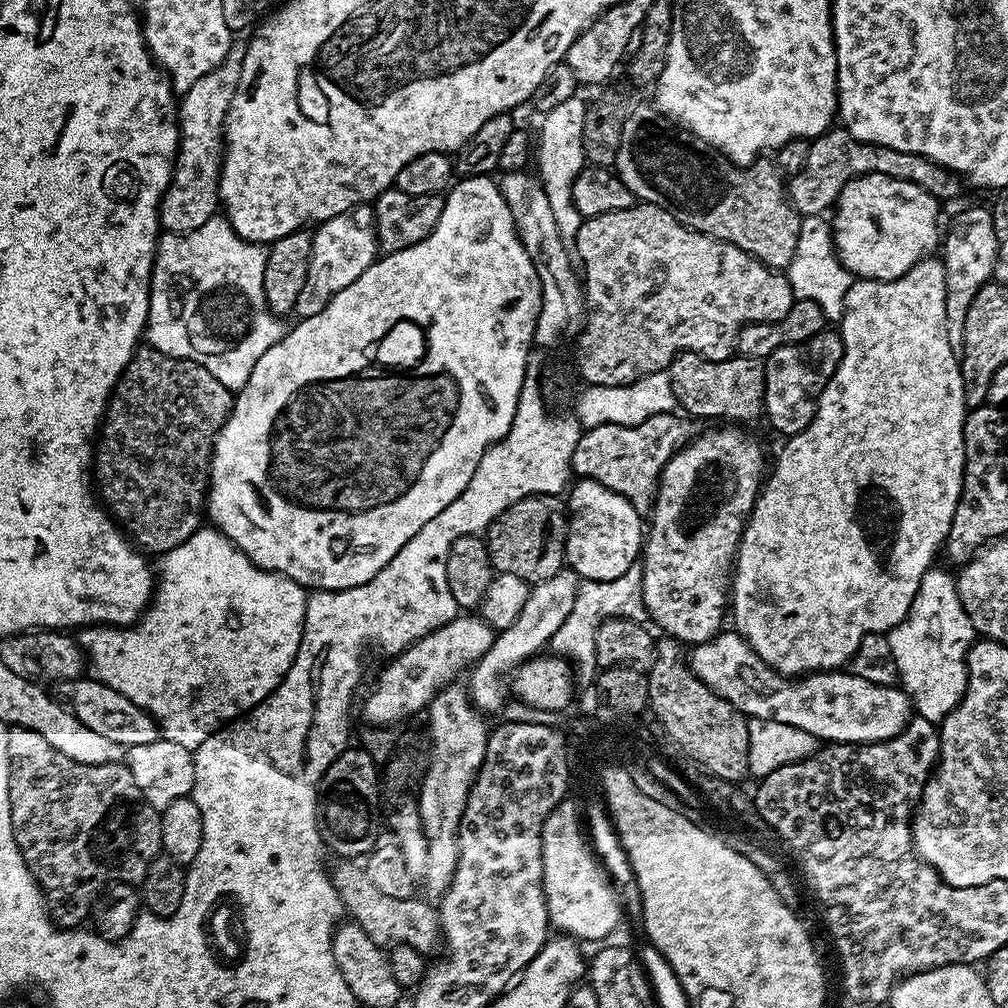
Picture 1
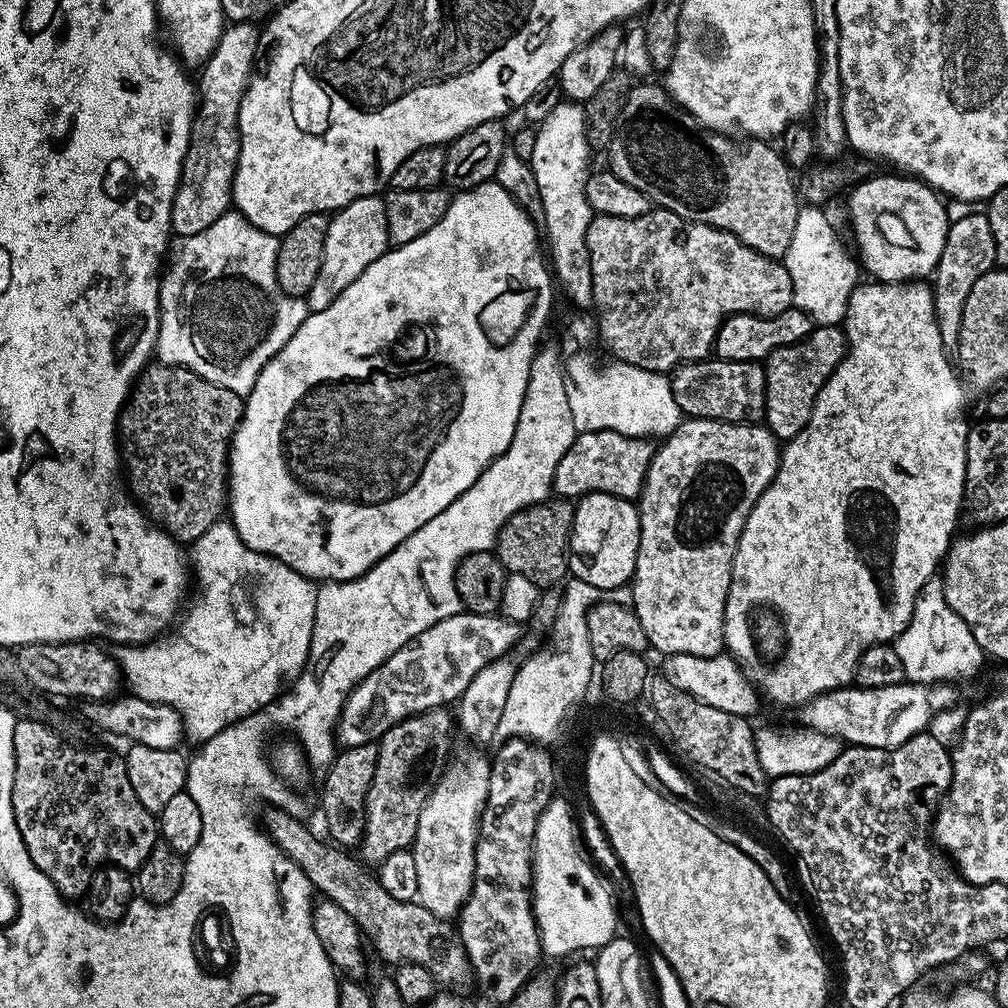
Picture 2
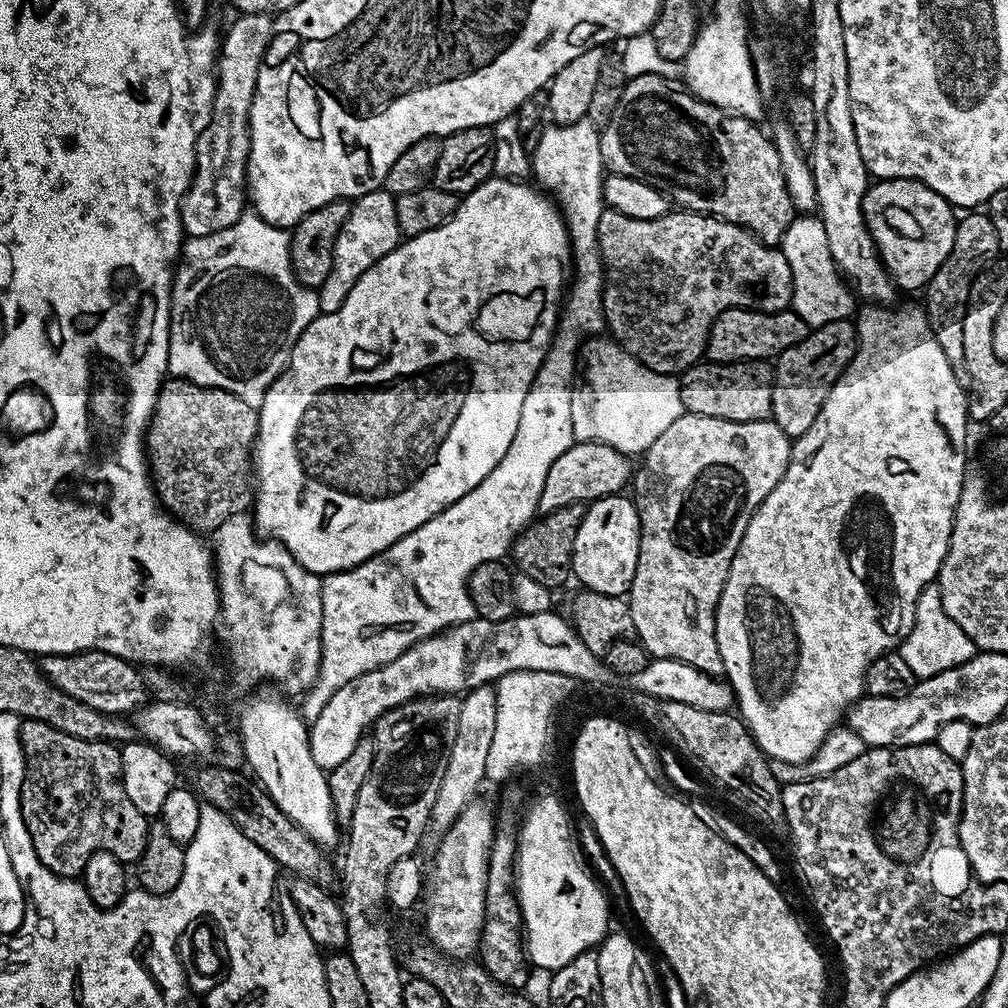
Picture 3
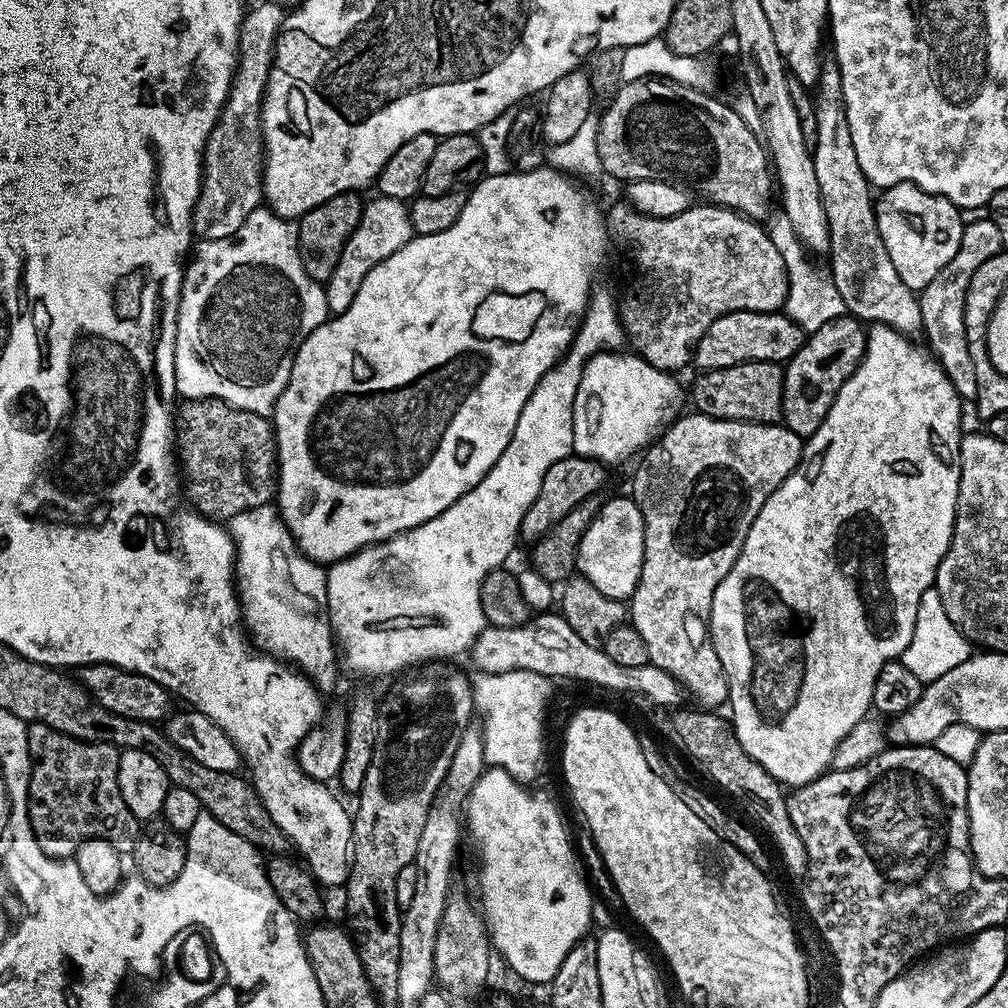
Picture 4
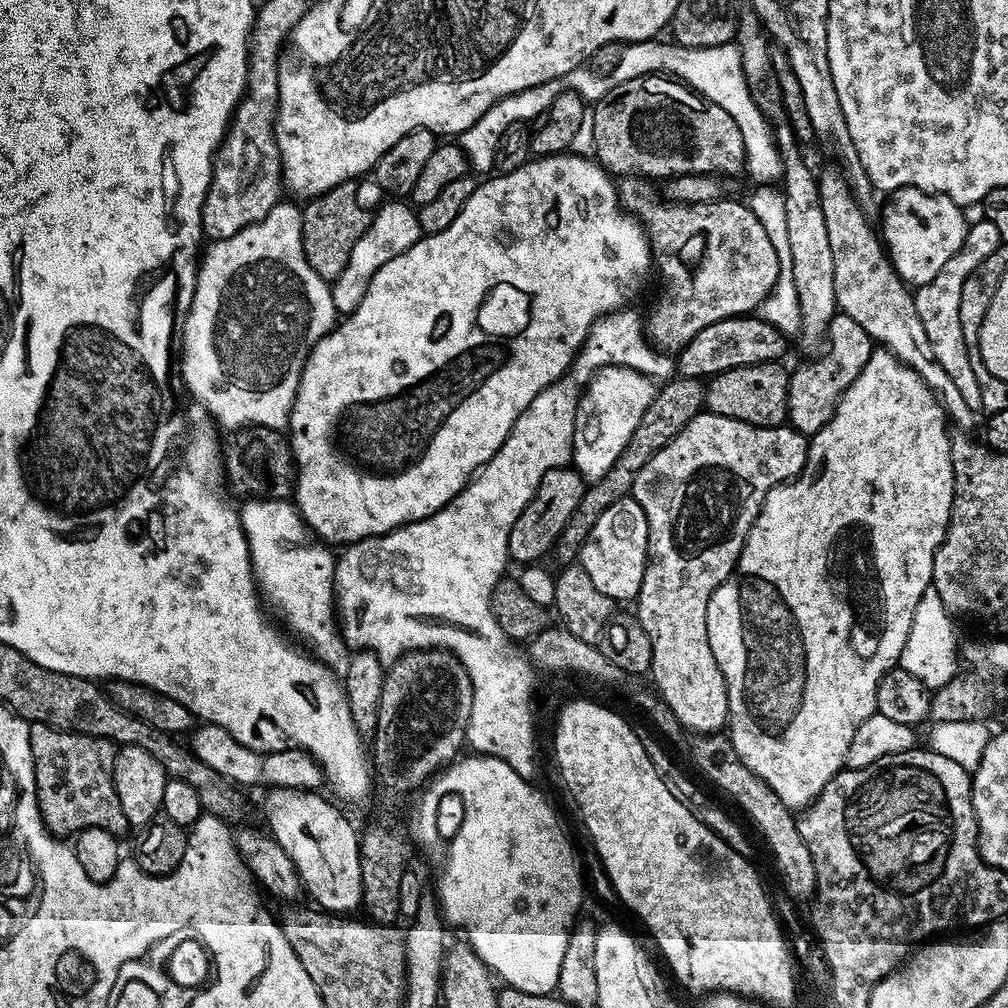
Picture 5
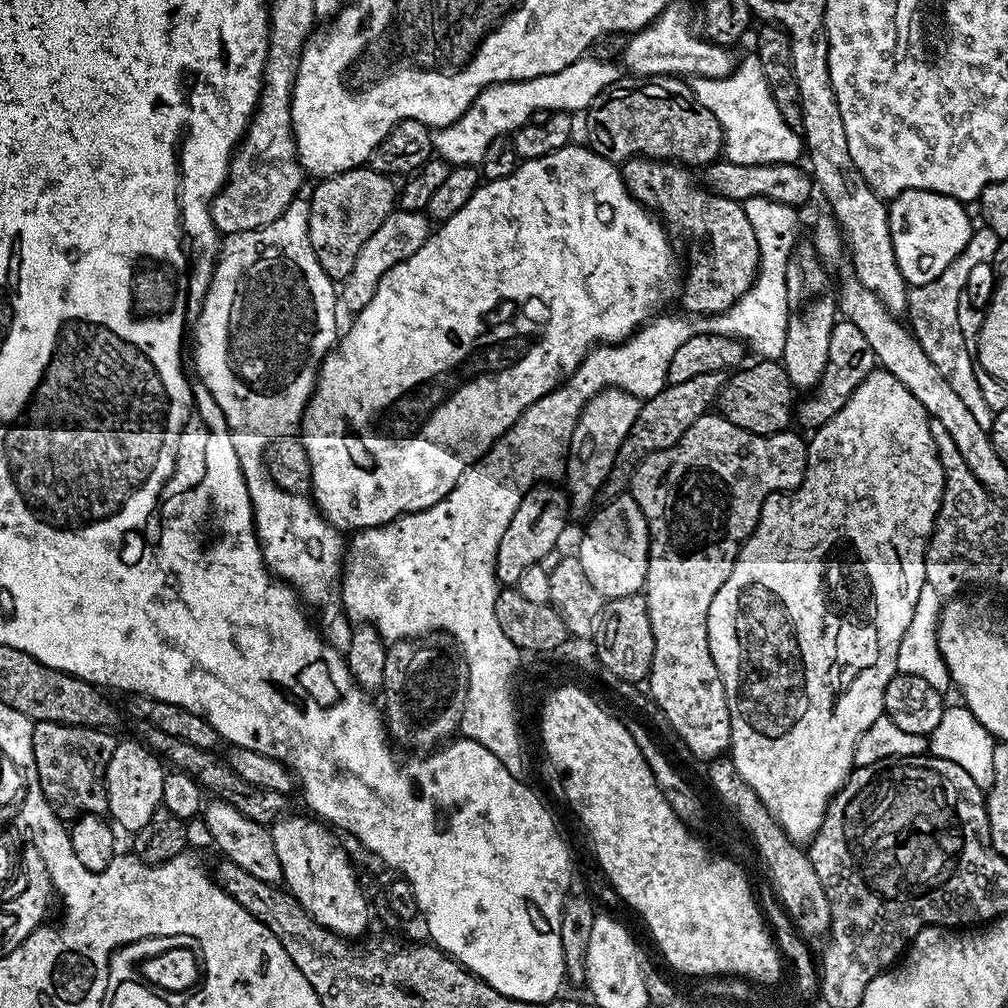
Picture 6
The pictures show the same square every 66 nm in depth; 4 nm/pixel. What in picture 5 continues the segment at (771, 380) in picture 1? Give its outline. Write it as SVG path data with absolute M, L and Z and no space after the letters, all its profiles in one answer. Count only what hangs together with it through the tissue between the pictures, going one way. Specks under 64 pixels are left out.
M843 314L833 316L828 324L826 343L817 360L804 364L801 368L792 368L788 377L788 419L787 423L806 437L813 437L822 426L826 426L836 413L836 403L842 394L862 374L862 366L870 362L874 350L874 341L854 318Z

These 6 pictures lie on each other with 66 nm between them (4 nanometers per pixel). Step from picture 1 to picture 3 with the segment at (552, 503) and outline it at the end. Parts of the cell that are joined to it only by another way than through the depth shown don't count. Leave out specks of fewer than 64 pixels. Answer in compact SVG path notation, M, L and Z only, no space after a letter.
M583 503L571 504L559 508L557 512L549 512L533 519L532 523L512 541L510 560L519 572L534 578L534 582L542 582L542 586L553 590L559 589L559 584L570 580L572 567L572 547L574 534L578 534L578 526L584 517Z

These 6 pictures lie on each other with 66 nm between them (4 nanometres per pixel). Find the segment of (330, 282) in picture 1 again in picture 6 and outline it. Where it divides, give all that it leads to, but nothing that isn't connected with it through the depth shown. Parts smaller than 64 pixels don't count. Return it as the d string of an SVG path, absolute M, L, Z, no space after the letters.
M393 210L386 218L386 222L382 222L382 226L378 226L378 230L374 230L374 234L366 238L366 246L362 246L362 251L354 262L354 270L350 270L350 274L339 285L339 307L343 311L345 308L349 314L361 312L370 302L370 298L374 298L374 290L378 290L382 274L386 274L390 266L408 260L410 254L414 254L414 250L418 250L427 242L429 235L430 221L424 212Z

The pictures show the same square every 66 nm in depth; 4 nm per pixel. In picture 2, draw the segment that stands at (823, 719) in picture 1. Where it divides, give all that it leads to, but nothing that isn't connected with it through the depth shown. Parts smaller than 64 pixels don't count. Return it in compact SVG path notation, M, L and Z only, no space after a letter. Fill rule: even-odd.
M674 654L668 656L665 661L663 675L667 680L678 690L698 698L708 706L726 710L726 714L748 718L760 704L761 697L758 695L756 685L745 676L743 668L731 655L698 658L694 654ZM905 682L881 688L845 686L815 696L799 709L801 725L830 738L836 736L848 746L897 748L929 727L934 713L957 707L951 683L926 684Z

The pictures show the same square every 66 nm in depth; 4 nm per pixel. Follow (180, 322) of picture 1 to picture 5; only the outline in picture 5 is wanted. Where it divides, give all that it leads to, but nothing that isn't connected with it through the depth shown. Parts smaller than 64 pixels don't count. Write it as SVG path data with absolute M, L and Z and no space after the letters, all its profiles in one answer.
M281 202L276 204L258 222L238 230L230 238L211 241L203 249L202 259L196 270L196 285L194 286L194 298L190 302L190 310L184 319L182 329L182 344L184 340L184 357L179 357L178 372L184 375L184 384L192 391L192 396L198 403L204 404L203 411L216 421L221 429L224 428L274 428L284 430L288 427L288 416L292 412L292 403L296 401L296 391L304 364L308 360L308 354L312 346L332 331L338 323L338 313L334 306L334 298L329 281L318 278L314 270L310 270L310 262L306 262L306 254L302 250L302 218L301 209L292 204Z

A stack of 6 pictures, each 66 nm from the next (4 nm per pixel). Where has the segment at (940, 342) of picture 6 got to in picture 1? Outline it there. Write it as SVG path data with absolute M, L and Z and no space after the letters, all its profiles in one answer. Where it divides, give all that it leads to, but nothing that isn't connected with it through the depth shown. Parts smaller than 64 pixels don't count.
M987 207L962 209L953 218L948 232L946 228L943 233L942 248L943 244L942 259L946 270L946 334L950 338L950 346L959 354L964 351L966 314L970 310L970 302L974 302L974 294L978 294L978 290L982 290L982 286L993 279L998 238L991 211Z

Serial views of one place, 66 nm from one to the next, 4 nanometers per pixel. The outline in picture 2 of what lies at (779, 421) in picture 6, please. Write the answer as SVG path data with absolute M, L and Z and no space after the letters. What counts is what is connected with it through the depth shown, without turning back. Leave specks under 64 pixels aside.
M690 360L671 373L674 402L688 418L702 420L730 420L733 422L760 422L765 419L766 374L764 364L747 360Z

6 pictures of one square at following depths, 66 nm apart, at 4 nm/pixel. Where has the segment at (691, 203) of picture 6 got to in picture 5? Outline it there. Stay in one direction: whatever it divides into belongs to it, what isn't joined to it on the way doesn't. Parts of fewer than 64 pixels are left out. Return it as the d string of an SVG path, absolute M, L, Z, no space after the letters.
M621 176L616 184L616 195L620 197L621 208L627 210L635 216L644 226L644 231L648 234L648 247L652 250L655 271L660 271L660 293L656 296L656 301L652 304L648 316L646 312L646 336L657 349L668 354L679 353L681 348L698 334L698 330L706 330L706 326L714 326L714 322L722 322L731 316L746 316L755 313L763 305L764 301L774 290L778 282L780 273L780 263L778 262L778 250L774 250L774 242L770 242L770 234L766 234L766 229L762 227L762 222L754 215L751 207L747 203L739 204L739 199L725 198L715 200L709 204L677 204L662 198L659 191L652 189L653 181L642 176Z

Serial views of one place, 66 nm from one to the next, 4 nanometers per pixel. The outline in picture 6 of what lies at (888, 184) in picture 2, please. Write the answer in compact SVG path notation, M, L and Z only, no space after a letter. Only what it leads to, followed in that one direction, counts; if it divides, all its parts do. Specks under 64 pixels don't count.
M907 188L902 194L892 197L888 204L890 238L894 242L894 258L898 262L898 270L909 285L925 284L938 278L938 274L942 274L942 270L946 270L946 266L950 266L950 262L954 262L956 255L966 246L972 237L974 224L968 221L968 212L964 208L967 207L961 201L940 192L927 192L917 188Z

